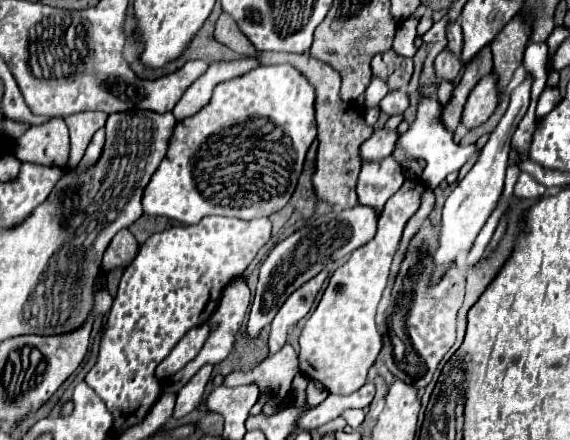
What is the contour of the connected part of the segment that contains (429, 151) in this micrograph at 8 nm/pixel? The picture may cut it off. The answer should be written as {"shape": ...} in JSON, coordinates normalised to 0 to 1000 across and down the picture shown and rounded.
{"shape":[[[739,218],[739,236],[735,236],[735,255],[732,255],[728,282],[711,305],[700,309],[696,336],[689,345],[696,368],[707,368],[711,359],[728,359],[728,364],[739,359],[739,364],[746,364],[749,377],[746,377],[746,391],[742,391],[742,414],[749,423],[760,423],[760,427],[767,427],[770,414],[781,409],[784,395],[809,386],[812,373],[823,364],[823,355],[830,355],[830,345],[833,345],[833,332],[809,336],[809,332],[802,332],[795,323],[795,305],[788,295],[781,295],[777,282],[767,273],[770,255],[774,255],[774,236],[767,227]]]}

